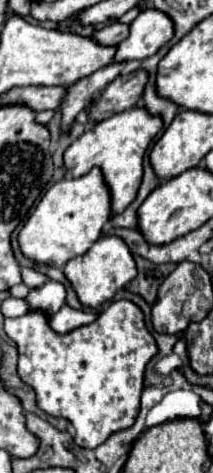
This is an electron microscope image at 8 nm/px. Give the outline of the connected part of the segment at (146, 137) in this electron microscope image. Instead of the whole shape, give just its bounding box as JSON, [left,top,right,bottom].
[64,106,162,216]

